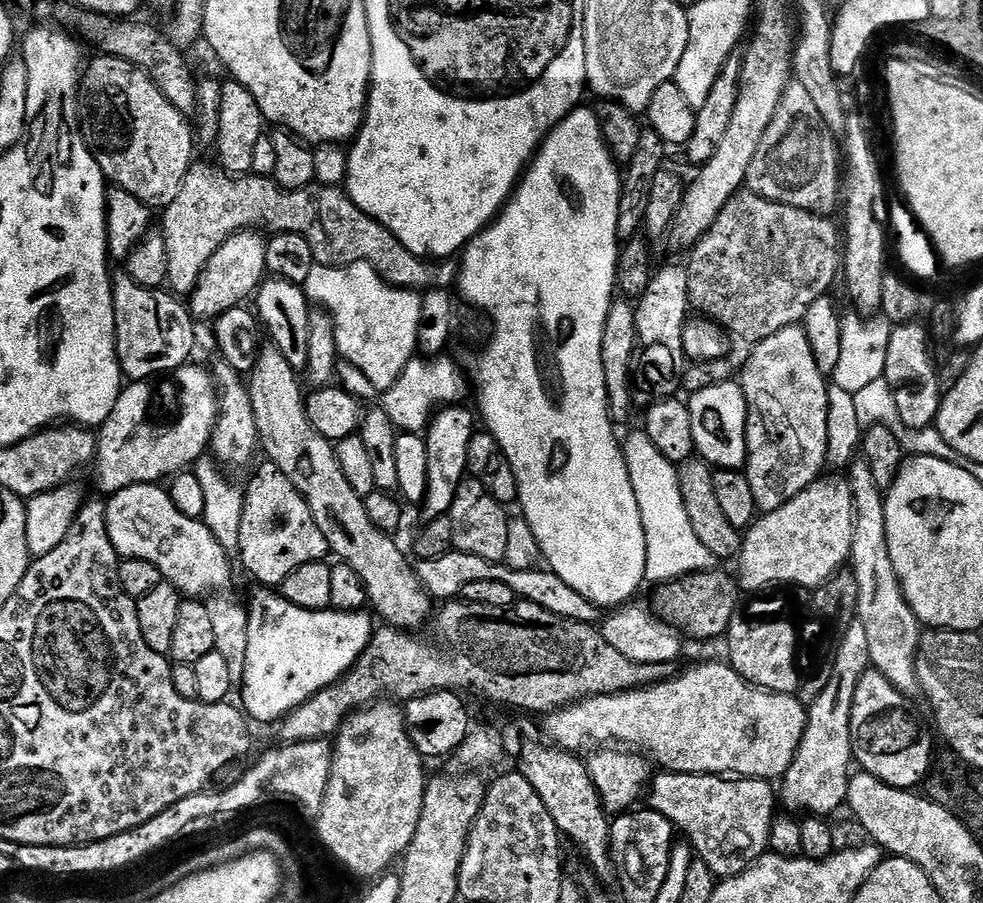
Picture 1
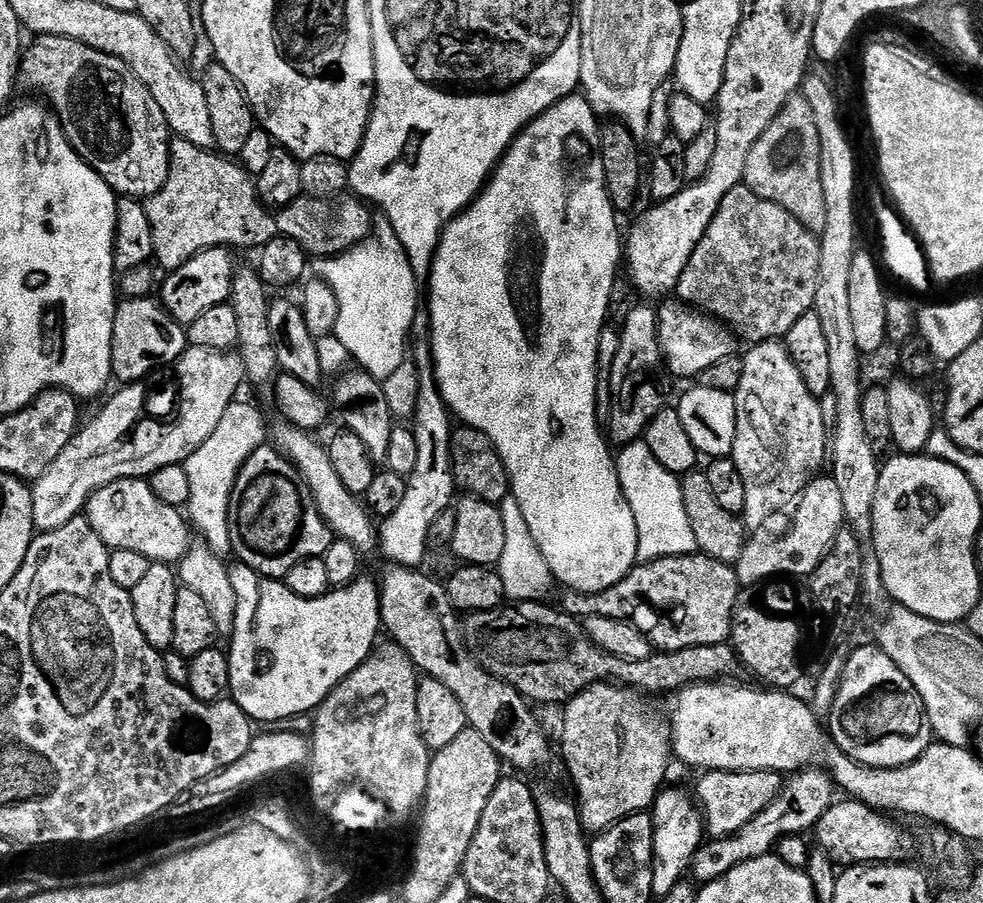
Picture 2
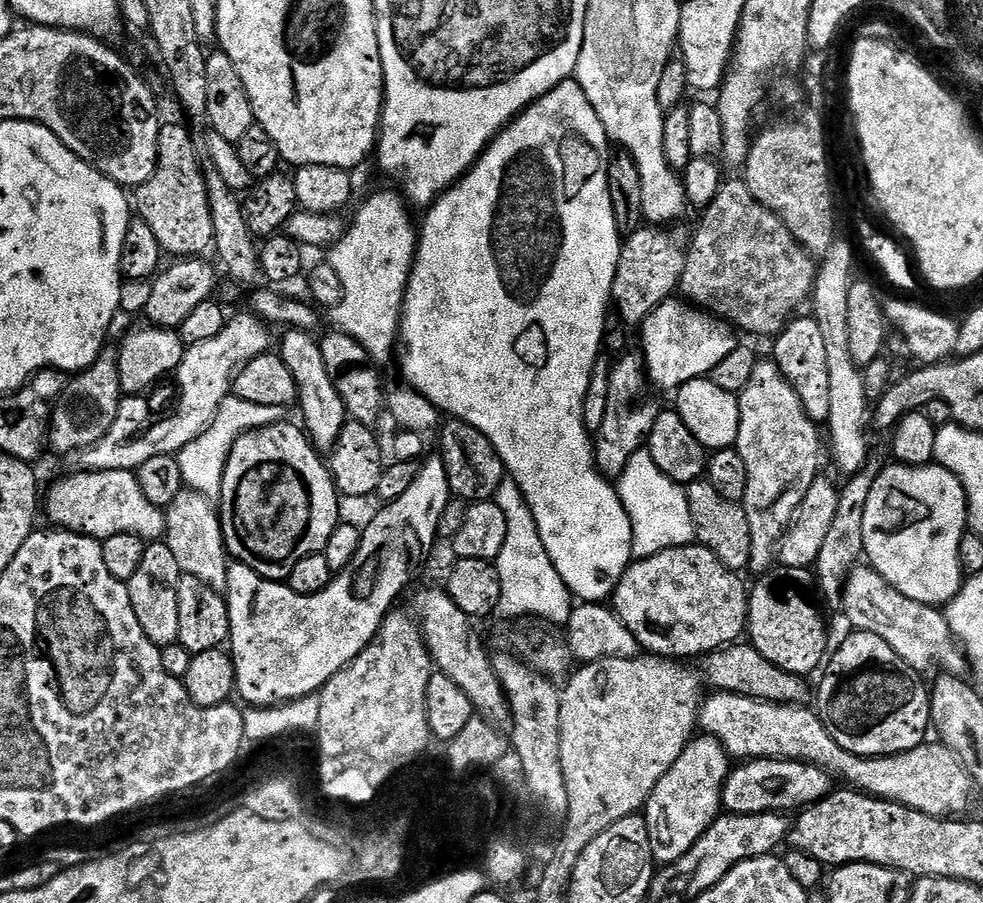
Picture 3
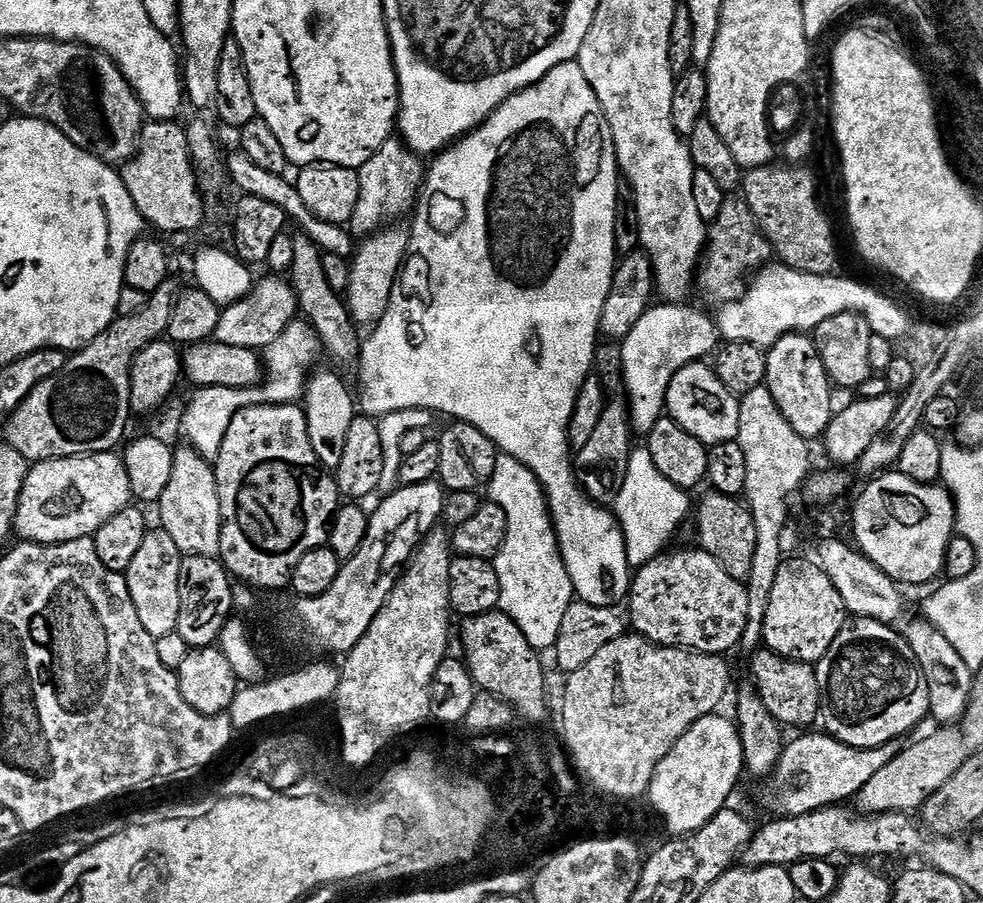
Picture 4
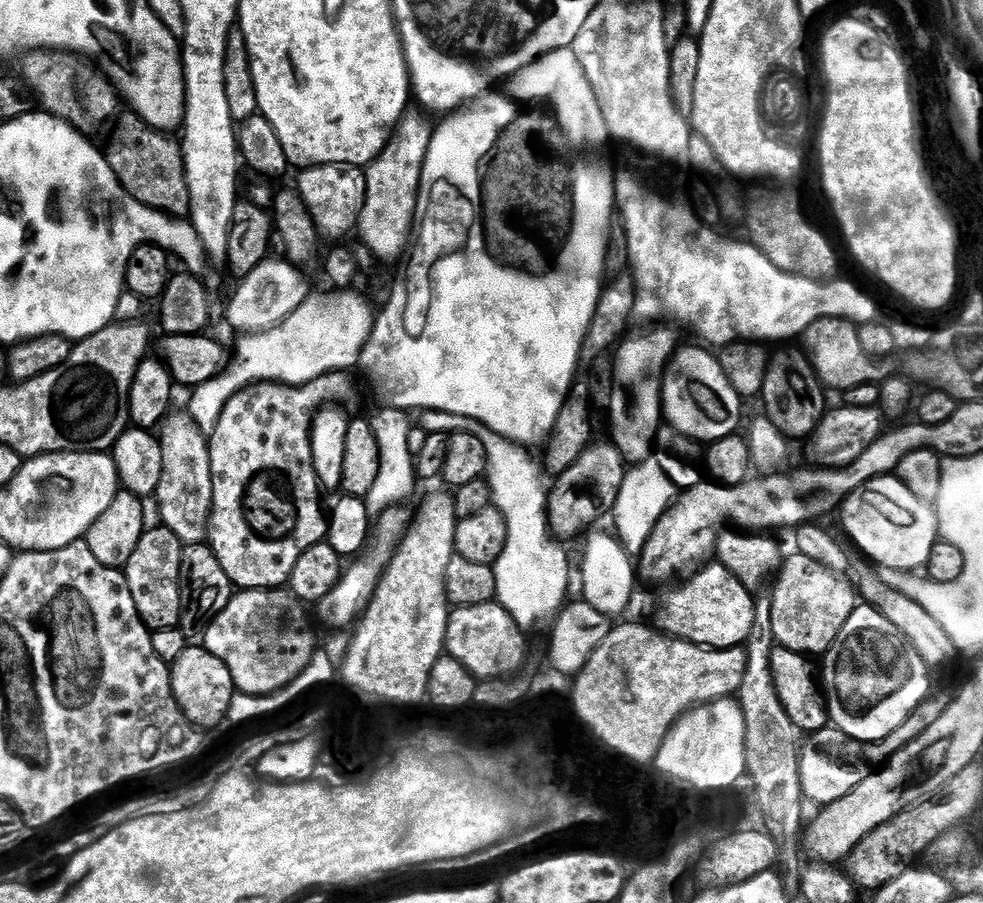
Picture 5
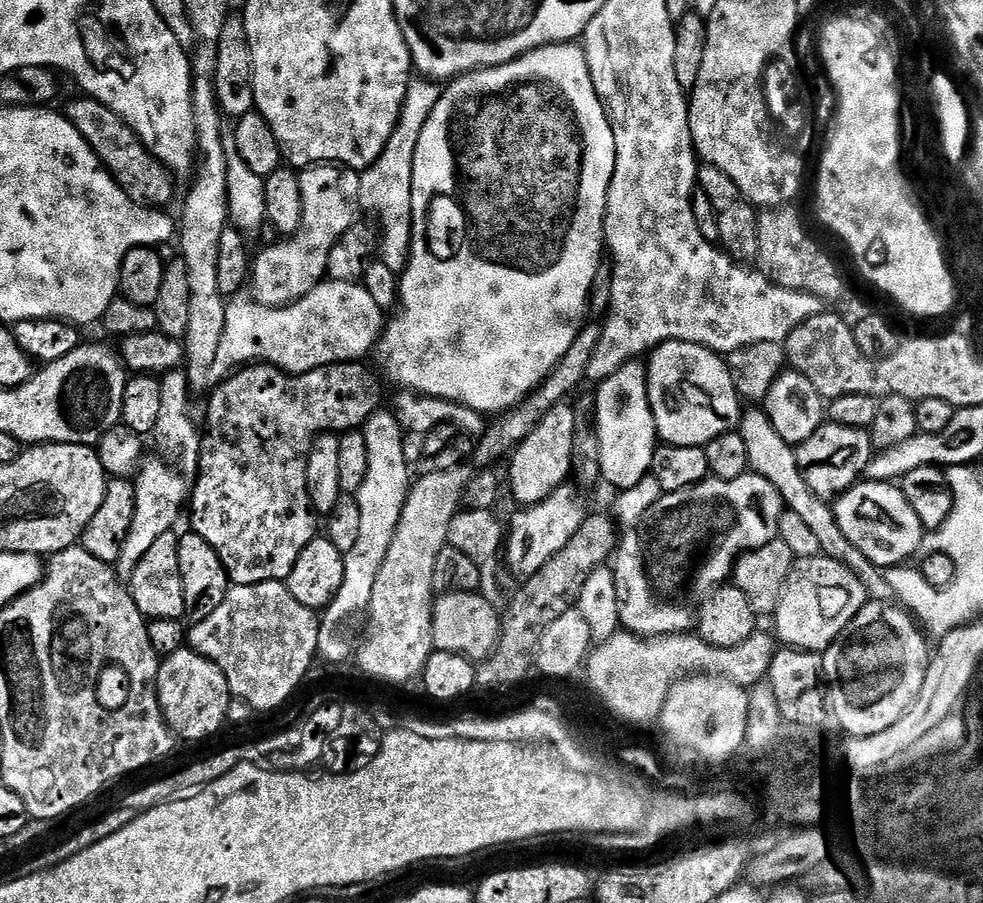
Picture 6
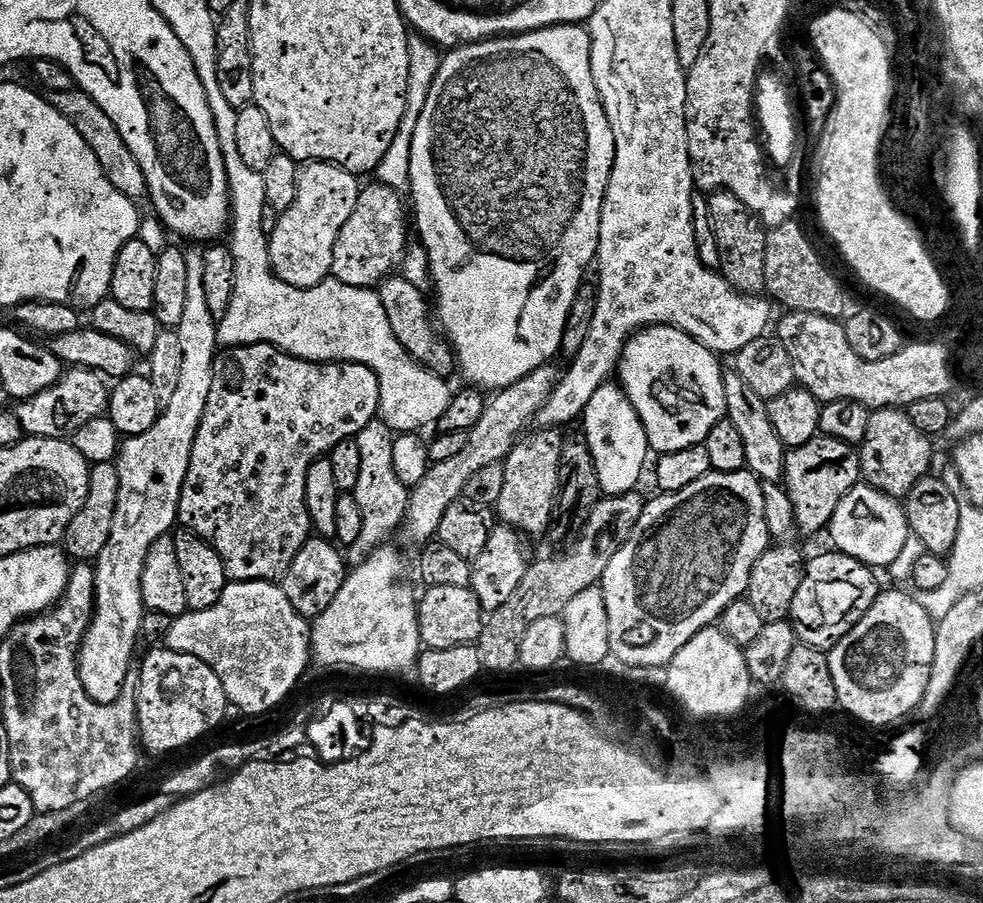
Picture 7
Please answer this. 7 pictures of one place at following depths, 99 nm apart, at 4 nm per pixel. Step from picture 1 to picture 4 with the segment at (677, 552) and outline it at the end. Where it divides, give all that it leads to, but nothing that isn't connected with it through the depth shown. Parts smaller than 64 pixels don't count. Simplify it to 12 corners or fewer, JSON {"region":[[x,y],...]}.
{"region":[[633,447],[614,505],[633,569],[687,516],[685,489]]}

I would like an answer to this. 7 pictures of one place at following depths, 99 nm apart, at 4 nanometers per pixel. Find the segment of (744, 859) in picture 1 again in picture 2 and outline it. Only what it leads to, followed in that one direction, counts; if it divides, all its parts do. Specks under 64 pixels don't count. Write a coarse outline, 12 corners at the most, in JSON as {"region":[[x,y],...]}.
{"region":[[710,772],[696,784],[709,837],[735,836],[782,787],[779,772]]}

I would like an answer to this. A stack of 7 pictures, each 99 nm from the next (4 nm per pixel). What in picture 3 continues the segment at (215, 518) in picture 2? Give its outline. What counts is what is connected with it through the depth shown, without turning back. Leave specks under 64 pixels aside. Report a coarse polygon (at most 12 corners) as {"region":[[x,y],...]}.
{"region":[[230,394],[215,422],[177,453],[183,483],[219,499],[238,438],[293,423],[290,406]]}

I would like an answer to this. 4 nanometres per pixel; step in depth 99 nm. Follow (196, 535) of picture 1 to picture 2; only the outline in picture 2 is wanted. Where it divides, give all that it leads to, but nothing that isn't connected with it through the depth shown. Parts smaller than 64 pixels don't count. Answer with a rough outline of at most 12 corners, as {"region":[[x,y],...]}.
{"region":[[147,479],[120,480],[88,499],[109,549],[179,565],[185,513]]}

